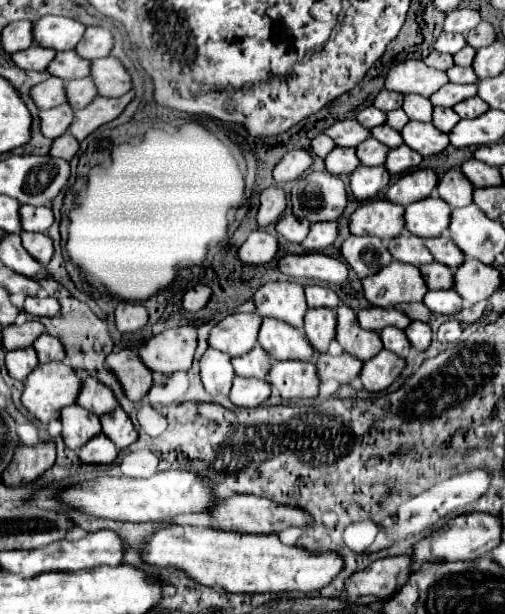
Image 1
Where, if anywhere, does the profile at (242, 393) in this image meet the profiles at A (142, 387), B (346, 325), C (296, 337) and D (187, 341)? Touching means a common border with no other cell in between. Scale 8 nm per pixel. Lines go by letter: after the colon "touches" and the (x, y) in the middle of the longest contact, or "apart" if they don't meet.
A: apart
B: apart
C: apart
D: apart

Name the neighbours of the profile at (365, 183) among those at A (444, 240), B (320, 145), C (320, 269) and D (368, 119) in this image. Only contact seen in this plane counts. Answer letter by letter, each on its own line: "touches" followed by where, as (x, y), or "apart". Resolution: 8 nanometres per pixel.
A: apart
B: apart
C: apart
D: apart

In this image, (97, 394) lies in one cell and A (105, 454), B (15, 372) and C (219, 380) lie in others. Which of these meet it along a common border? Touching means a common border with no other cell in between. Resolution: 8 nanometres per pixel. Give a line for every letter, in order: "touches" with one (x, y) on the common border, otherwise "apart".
A: apart
B: apart
C: apart

